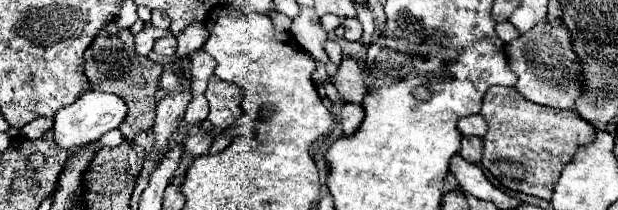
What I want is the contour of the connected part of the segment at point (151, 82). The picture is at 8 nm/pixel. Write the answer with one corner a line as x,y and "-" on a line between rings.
100,30
98,36
94,38
94,42
90,44
90,48
86,50
84,58
86,58
84,70
92,82
92,88
100,90
100,92
114,92
126,100
128,116
126,116
124,124
120,126
124,138
132,140
138,132
150,130
152,122
156,120
156,114
154,114
156,92
158,92
158,84
160,84
160,74
164,72
164,68
160,64
148,60
148,56
136,54
132,32
118,30
116,34
106,34
104,30

